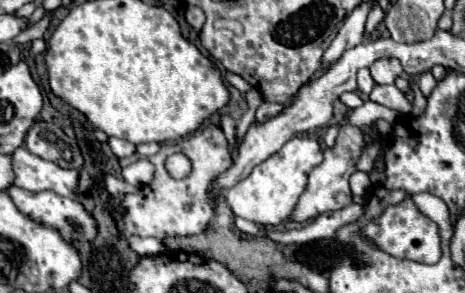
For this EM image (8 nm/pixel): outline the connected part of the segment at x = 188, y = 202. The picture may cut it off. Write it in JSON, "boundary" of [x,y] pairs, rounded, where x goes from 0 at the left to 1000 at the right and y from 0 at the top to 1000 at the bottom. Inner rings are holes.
{"boundary":[[[443,423],[434,444],[409,457],[391,478],[348,491],[344,519],[323,532],[318,546],[335,567],[327,621],[305,635],[305,648],[292,662],[271,662],[258,696],[267,710],[262,765],[267,765],[271,792],[288,799],[288,805],[305,805],[305,812],[409,805],[409,799],[439,792],[452,744],[460,737],[460,683],[456,683],[447,642],[465,601],[482,594],[499,567],[499,539],[490,519],[490,478],[486,478],[477,437],[465,423]],[[378,519],[400,526],[413,553],[413,587],[391,614],[370,608],[353,567],[357,539]]]}

